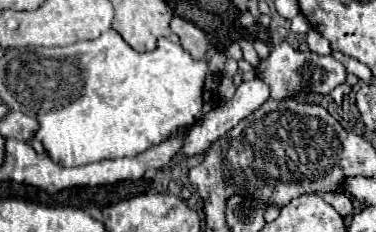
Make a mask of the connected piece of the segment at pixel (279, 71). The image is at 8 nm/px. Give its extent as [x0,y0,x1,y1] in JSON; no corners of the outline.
[258,41,346,99]

